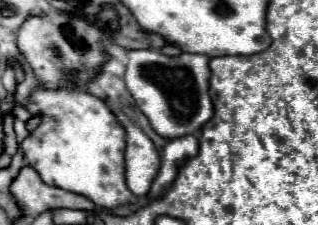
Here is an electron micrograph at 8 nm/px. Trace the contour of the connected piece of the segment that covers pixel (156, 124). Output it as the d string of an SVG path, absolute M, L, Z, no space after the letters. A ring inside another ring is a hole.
M133 49L127 51L127 57L129 57L129 65L125 71L127 89L131 91L137 107L151 121L151 127L161 137L177 139L181 135L199 133L199 129L213 117L211 97L207 93L207 77L211 77L211 71L207 69L209 61L207 55L181 53L179 57L175 57L177 63L173 63L175 59L159 53L157 49L139 49L139 51ZM179 71L185 71L185 77L179 77Z

